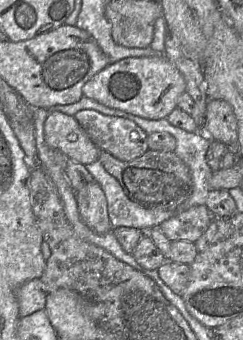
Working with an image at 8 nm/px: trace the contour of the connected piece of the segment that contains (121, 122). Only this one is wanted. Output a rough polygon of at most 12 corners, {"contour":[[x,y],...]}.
{"contour":[[92,109],[74,118],[99,150],[132,161],[148,134],[129,119]]}

